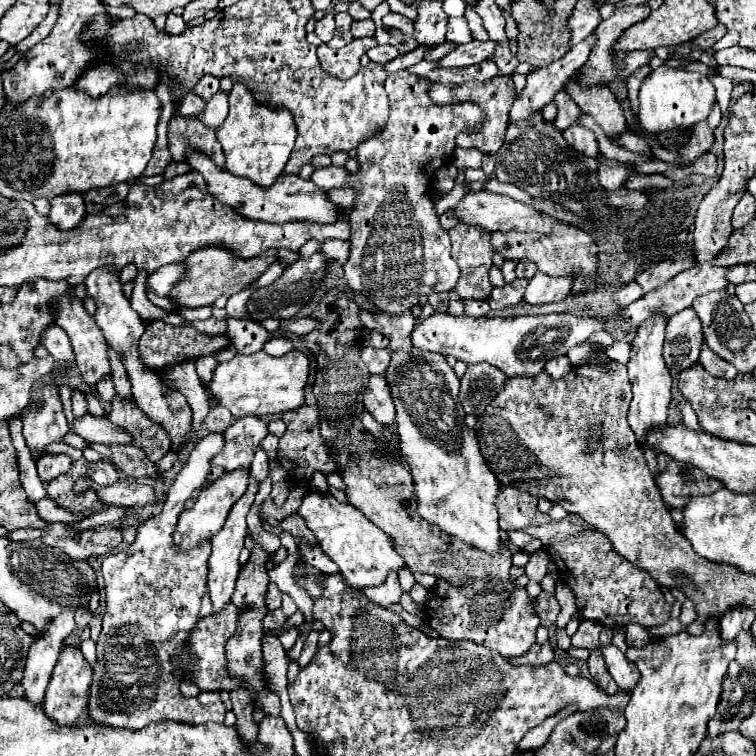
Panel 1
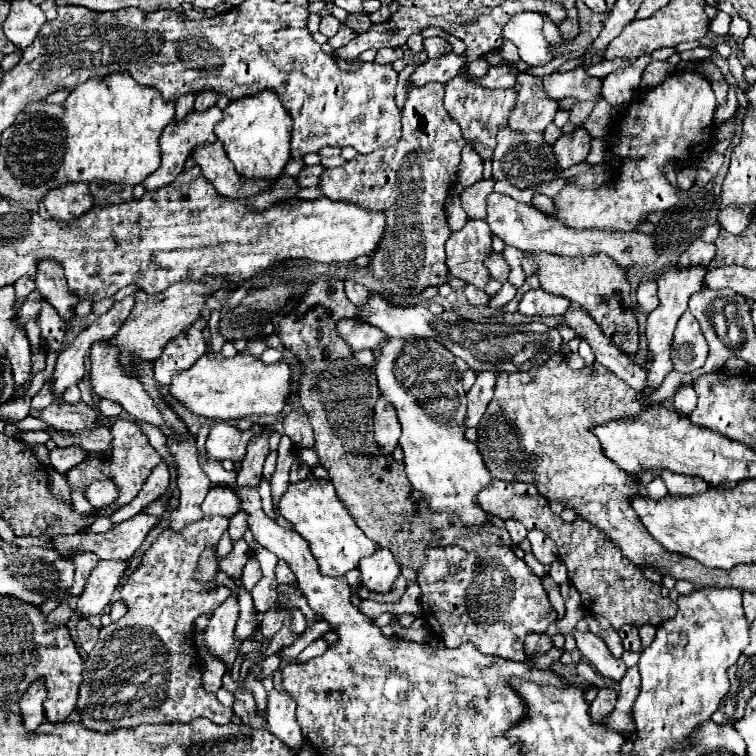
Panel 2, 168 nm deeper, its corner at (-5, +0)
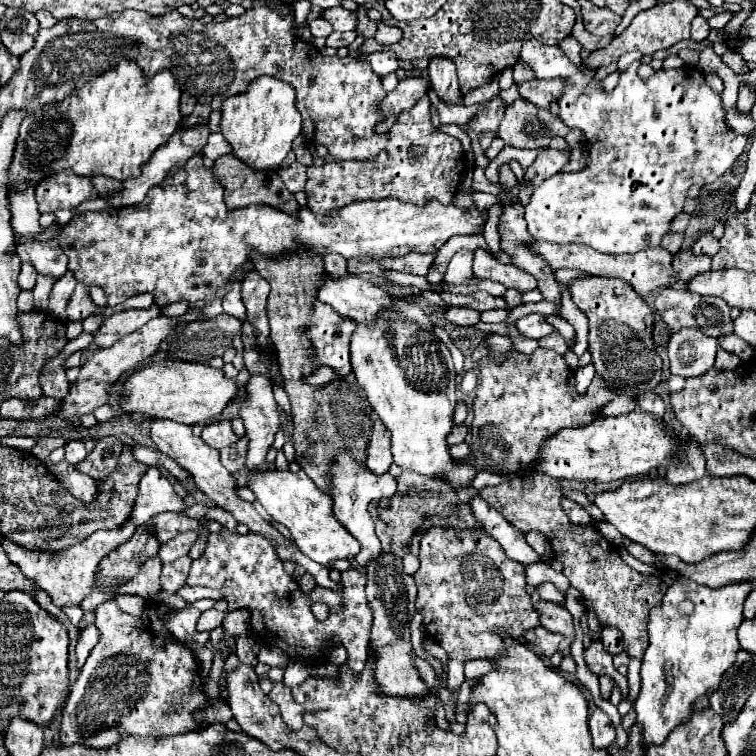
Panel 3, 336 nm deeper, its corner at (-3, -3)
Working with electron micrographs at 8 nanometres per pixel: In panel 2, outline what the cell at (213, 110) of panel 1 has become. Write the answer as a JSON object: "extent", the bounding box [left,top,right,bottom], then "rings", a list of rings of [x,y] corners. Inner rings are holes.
{"extent":[144,106,222,190],"rings":[[[210,106],[206,112],[198,112],[198,110],[192,110],[184,120],[176,122],[172,120],[162,136],[160,136],[160,148],[162,148],[162,162],[158,166],[156,172],[152,172],[146,180],[144,180],[144,186],[146,190],[154,190],[154,188],[162,188],[166,184],[170,184],[184,168],[184,162],[188,160],[192,148],[196,144],[202,144],[202,142],[216,142],[216,134],[214,134],[214,128],[222,122],[222,110],[218,106]]]}

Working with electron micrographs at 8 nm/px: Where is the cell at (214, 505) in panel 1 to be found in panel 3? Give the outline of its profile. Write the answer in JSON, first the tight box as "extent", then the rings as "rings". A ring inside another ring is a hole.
{"extent":[238,375,280,469],"rings":[[[252,375],[246,383],[246,393],[248,399],[238,413],[250,439],[246,465],[248,469],[256,469],[264,465],[266,453],[272,447],[274,435],[280,425],[280,415],[272,395],[270,379],[266,375]]]}

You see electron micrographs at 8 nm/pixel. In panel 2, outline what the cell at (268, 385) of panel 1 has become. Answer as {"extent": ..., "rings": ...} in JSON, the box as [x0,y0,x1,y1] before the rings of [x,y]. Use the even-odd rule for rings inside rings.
{"extent":[170,354,292,420],"rings":[[[204,354],[186,372],[172,378],[170,392],[174,398],[184,402],[194,414],[206,418],[240,420],[262,414],[280,414],[290,398],[292,388],[292,366],[284,360],[274,364],[262,364],[258,356],[236,354],[226,360],[222,354]]]}

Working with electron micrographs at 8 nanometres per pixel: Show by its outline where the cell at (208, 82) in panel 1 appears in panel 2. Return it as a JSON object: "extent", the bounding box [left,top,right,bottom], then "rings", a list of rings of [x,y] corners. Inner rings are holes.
{"extent":[194,90,218,110],"rings":[[[204,90],[204,92],[198,92],[196,94],[196,104],[194,104],[194,110],[206,110],[210,106],[214,106],[218,100],[218,92],[210,92],[210,90]]]}

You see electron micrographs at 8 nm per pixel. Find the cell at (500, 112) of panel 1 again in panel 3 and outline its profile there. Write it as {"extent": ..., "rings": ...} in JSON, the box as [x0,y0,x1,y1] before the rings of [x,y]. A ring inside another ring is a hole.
{"extent":[470,99,504,131],"rings":[[[494,99],[488,105],[482,105],[480,115],[474,117],[470,127],[474,131],[496,131],[502,117],[504,117],[504,103],[500,99]]]}

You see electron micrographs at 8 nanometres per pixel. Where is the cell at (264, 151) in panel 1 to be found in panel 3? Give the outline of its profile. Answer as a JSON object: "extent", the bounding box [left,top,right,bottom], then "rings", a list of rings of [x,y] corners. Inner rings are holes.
{"extent":[220,77,302,171],"rings":[[[274,77],[252,81],[244,93],[224,101],[220,125],[222,135],[242,163],[256,171],[276,169],[292,149],[292,141],[302,131],[302,117],[294,105],[294,87]]]}

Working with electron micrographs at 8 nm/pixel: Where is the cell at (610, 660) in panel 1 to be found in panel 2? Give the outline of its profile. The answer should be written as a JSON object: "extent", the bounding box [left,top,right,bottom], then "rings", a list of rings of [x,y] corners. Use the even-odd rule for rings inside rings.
{"extent":[574,630,626,682],"rings":[[[574,630],[574,638],[576,638],[576,646],[582,652],[582,656],[606,678],[612,678],[616,682],[622,680],[624,672],[626,672],[626,664],[622,662],[622,658],[614,658],[612,652],[608,650],[606,642],[592,634],[592,632],[576,632]]]}

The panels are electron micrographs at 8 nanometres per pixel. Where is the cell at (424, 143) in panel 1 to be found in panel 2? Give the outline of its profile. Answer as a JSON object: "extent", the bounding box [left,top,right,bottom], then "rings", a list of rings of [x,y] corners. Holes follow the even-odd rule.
{"extent":[320,80,466,304],"rings":[[[410,80],[406,84],[406,102],[402,108],[402,138],[392,148],[380,148],[378,152],[370,152],[366,156],[358,154],[350,162],[340,168],[328,168],[322,174],[320,188],[324,196],[330,200],[346,200],[366,208],[368,212],[386,212],[386,232],[370,256],[368,272],[378,278],[384,290],[390,292],[386,300],[390,304],[410,304],[424,288],[428,286],[442,286],[448,282],[450,270],[446,266],[444,244],[450,238],[450,226],[444,214],[444,200],[448,188],[456,182],[456,170],[460,164],[460,152],[466,146],[462,132],[442,104],[442,84],[430,82],[422,88],[414,86]]]}

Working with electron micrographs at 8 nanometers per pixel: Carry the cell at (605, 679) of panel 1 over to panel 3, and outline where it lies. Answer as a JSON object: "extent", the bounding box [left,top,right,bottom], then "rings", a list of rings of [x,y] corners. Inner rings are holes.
{"extent":[588,709,616,749],"rings":[[[594,709],[588,723],[590,723],[590,733],[592,733],[592,743],[596,749],[606,749],[616,739],[616,731],[610,723],[610,717],[604,711]]]}

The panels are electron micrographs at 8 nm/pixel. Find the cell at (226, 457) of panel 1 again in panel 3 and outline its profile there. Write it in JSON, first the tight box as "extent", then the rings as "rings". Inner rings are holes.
{"extent":[202,419,238,449],"rings":[[[216,419],[208,425],[204,425],[202,439],[206,445],[210,445],[214,449],[224,449],[224,447],[230,447],[238,441],[238,437],[232,431],[230,421],[226,421],[226,419]]]}

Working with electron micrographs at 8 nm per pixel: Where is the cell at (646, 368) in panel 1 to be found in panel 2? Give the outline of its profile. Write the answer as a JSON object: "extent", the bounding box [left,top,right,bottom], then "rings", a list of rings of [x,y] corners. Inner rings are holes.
{"extent":[642,268,706,398],"rings":[[[670,268],[668,272],[664,272],[656,282],[658,282],[658,300],[660,304],[648,314],[646,320],[646,340],[648,340],[648,356],[646,362],[642,364],[642,368],[646,370],[648,376],[648,386],[646,392],[642,392],[644,398],[652,396],[662,380],[666,378],[666,374],[672,370],[672,362],[670,362],[670,346],[672,346],[672,334],[676,328],[678,318],[682,316],[682,312],[688,308],[688,300],[694,292],[700,292],[702,288],[702,276],[706,276],[706,268]]]}

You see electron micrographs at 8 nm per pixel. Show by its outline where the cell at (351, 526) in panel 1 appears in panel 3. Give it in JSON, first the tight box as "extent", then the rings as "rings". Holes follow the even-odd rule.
{"extent":[248,469,360,565],"rings":[[[256,469],[248,475],[248,487],[254,491],[256,501],[282,525],[286,525],[300,551],[316,563],[328,565],[334,559],[354,557],[360,551],[360,543],[344,531],[332,513],[332,499],[324,491],[318,491],[314,481],[304,473],[280,471],[280,469]]]}

